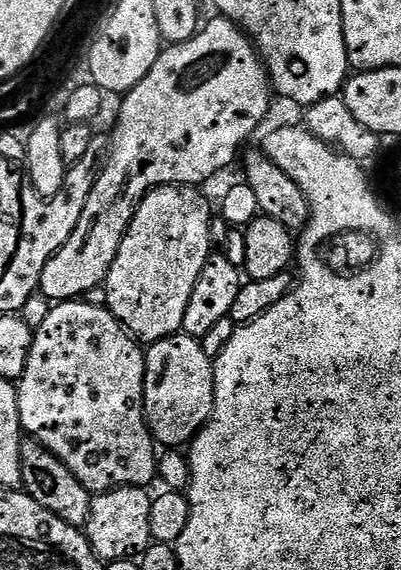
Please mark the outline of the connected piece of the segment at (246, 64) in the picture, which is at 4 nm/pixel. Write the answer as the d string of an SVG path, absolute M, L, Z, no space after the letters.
M216 17L204 24L198 30L195 37L191 37L186 43L175 43L166 46L162 50L161 56L151 65L151 73L139 81L130 91L124 92L121 103L121 112L117 115L117 128L111 131L111 150L109 160L105 162L103 173L99 181L95 181L95 189L91 189L91 197L87 197L87 205L83 205L83 217L79 217L79 225L75 225L75 233L71 233L68 241L55 252L51 261L41 274L40 294L44 295L50 301L77 301L85 297L91 289L102 286L115 261L115 253L119 253L119 245L123 245L123 237L135 217L137 207L142 199L153 190L154 187L163 187L166 185L201 185L204 179L209 179L212 175L220 173L224 167L229 167L233 163L233 158L242 154L245 142L257 131L257 126L269 115L269 95L271 96L271 84L269 82L269 73L265 69L265 64L261 62L261 57L253 46L252 39L241 30L237 24L224 17Z

